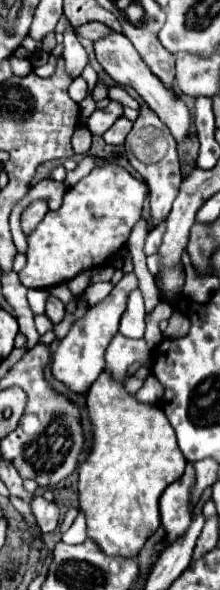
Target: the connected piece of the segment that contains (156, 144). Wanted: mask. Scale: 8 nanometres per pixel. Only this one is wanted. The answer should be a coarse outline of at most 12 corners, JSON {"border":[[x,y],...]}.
{"border":[[138,108],[126,156],[148,184],[150,226],[170,214],[182,182],[176,142]]}

